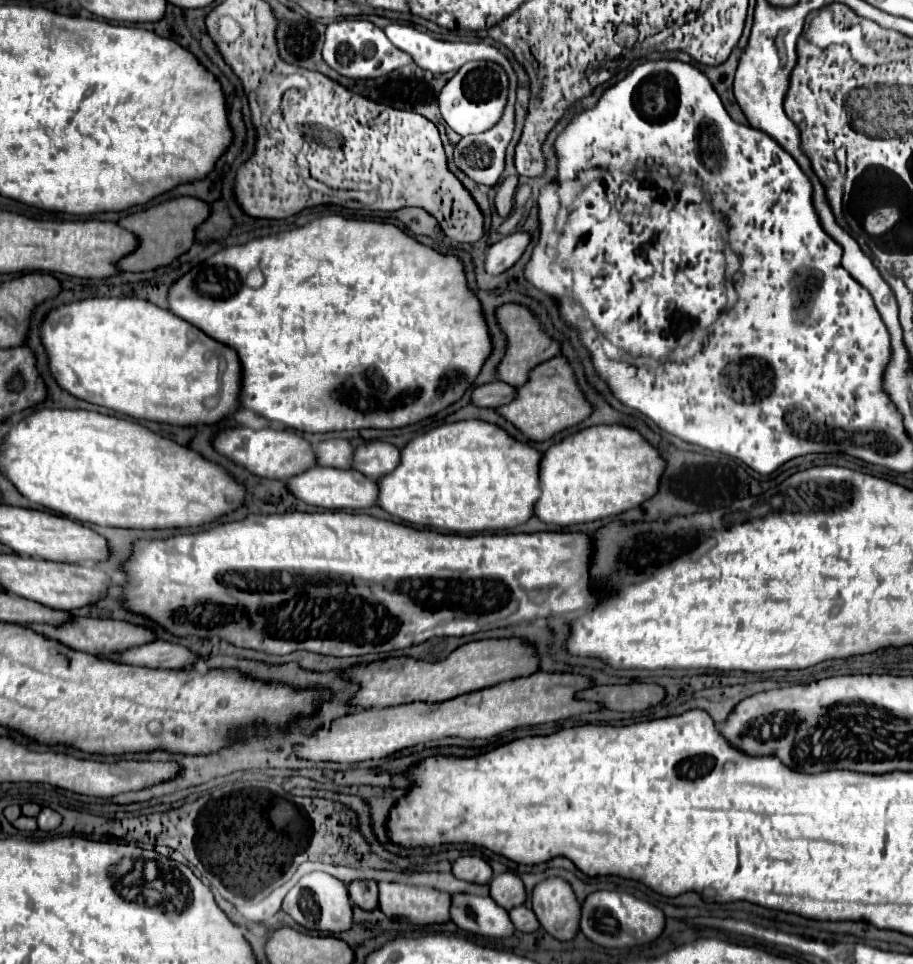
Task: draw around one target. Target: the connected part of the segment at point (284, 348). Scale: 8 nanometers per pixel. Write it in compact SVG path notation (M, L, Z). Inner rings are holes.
M324 216L312 220L302 228L280 232L278 236L256 238L242 246L230 246L208 258L204 264L192 268L186 276L182 276L170 288L168 306L176 316L184 318L186 322L192 322L208 336L238 350L242 362L242 396L240 396L242 408L248 408L268 420L278 420L288 428L300 432L332 432L332 430L360 430L360 428L392 430L416 424L458 402L464 396L464 392L472 386L484 362L492 354L492 340L482 312L482 304L478 296L466 286L462 260L456 256L444 256L416 242L412 236L404 234L394 224L386 222L364 222L364 220L346 220L342 216ZM256 266L260 266L266 278L258 290L248 288L244 282L248 272Z

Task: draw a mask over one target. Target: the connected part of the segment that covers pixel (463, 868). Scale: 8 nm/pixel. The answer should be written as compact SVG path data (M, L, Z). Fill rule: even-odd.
M462 856L452 864L452 874L472 884L488 884L492 880L492 868L478 856Z

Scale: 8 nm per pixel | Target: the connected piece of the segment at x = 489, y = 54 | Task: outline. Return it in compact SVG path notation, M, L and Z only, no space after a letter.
M390 24L390 26L386 26L384 34L388 36L388 40L396 48L400 48L406 54L410 54L416 66L420 66L424 70L430 70L430 72L456 72L458 68L462 68L470 60L492 60L492 62L498 62L498 64L500 62L508 62L508 58L496 46L486 44L483 41L450 42L435 40L416 28L402 26L402 24Z

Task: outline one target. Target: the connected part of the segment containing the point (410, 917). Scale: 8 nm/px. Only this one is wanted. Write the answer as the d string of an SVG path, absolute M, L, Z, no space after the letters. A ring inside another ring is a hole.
M380 882L380 910L392 920L406 920L416 926L450 922L452 896L394 882Z

